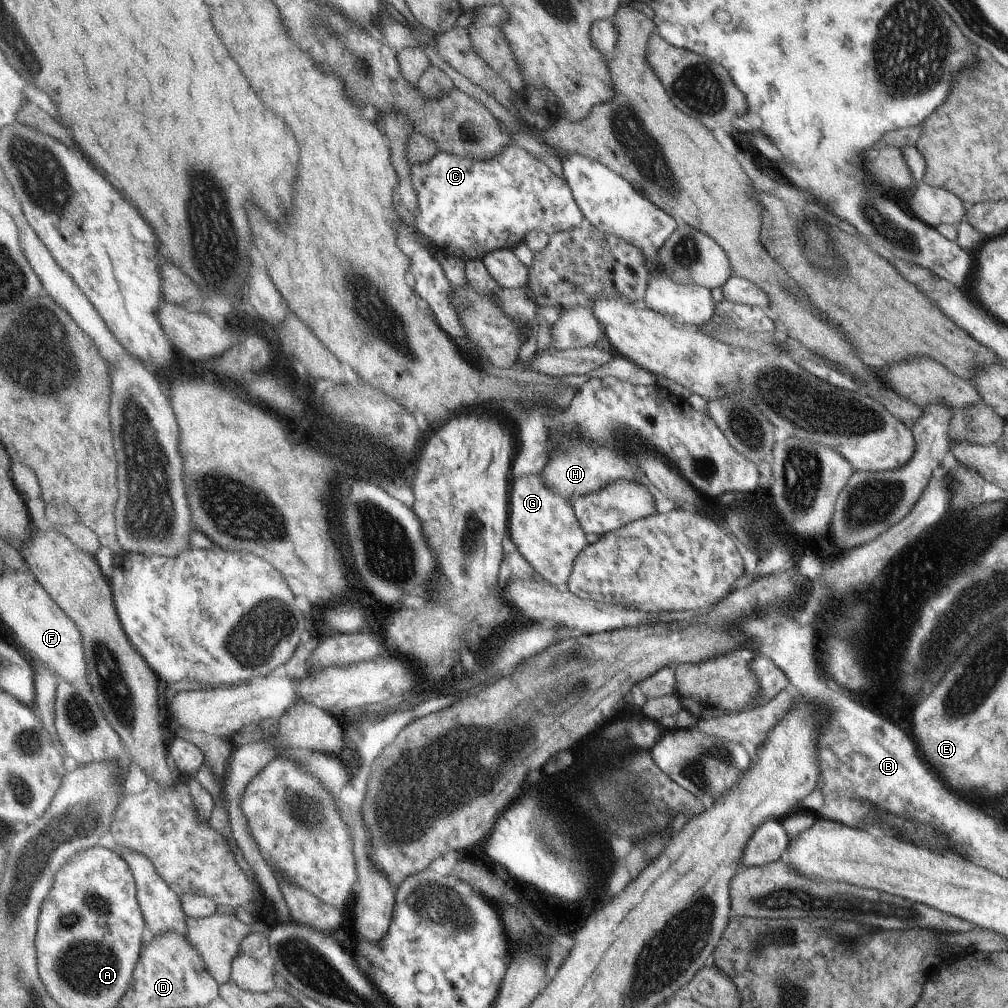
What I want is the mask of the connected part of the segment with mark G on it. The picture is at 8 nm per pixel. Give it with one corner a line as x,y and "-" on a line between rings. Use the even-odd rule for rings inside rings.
540,474
514,477
511,480
511,511
508,531
519,552
532,565
540,579
557,588
566,588
571,578
573,563
580,556
591,538
580,528
571,501
553,492
541,480

